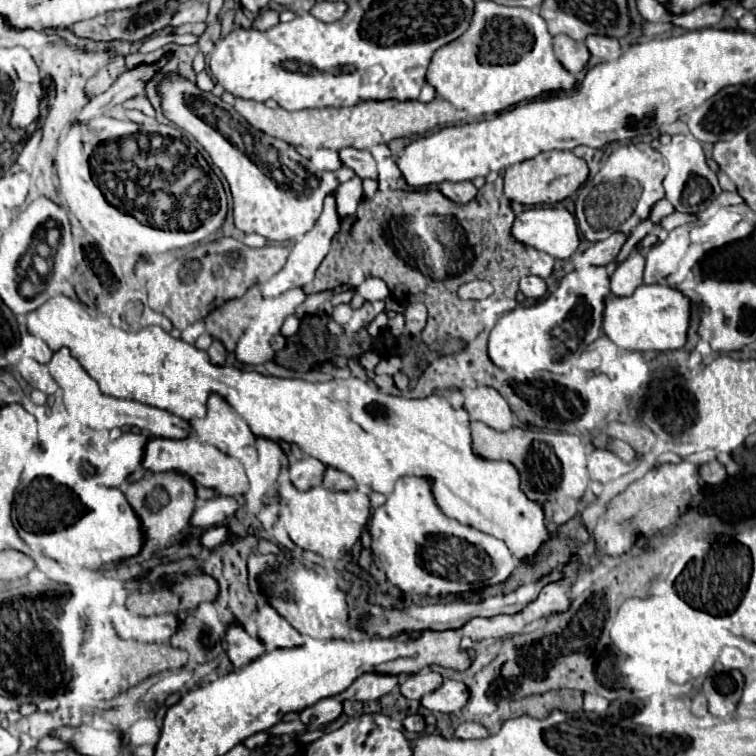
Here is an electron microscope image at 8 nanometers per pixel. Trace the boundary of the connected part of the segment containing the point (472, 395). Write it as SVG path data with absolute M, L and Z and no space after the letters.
M476 387L464 393L464 409L470 413L472 419L482 421L496 431L508 431L516 425L512 409L508 407L506 399L494 387Z

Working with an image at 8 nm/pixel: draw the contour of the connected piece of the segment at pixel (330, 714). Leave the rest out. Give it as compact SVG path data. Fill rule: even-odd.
M330 697L330 699L322 699L320 703L316 703L312 707L306 707L300 713L300 721L308 727L320 727L322 729L324 725L338 719L340 713L342 713L342 703L334 697Z

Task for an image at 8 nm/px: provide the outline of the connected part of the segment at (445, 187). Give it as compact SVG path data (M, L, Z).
M446 181L446 183L440 183L438 189L440 189L450 201L462 203L462 205L470 203L470 201L476 197L476 193L478 193L478 189L476 189L470 181L462 181L462 183L448 183L448 181Z

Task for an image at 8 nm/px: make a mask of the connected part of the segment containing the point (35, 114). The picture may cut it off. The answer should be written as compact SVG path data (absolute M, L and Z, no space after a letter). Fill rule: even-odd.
M18 95L16 97L16 105L10 117L10 127L18 129L28 129L36 119L40 117L40 105L38 105L38 97L36 95Z

